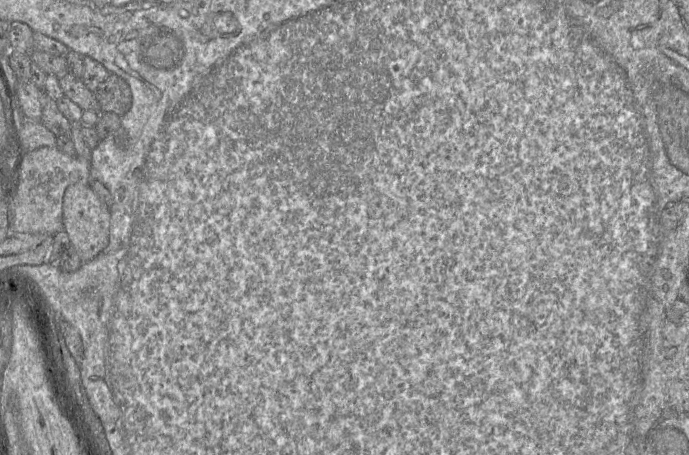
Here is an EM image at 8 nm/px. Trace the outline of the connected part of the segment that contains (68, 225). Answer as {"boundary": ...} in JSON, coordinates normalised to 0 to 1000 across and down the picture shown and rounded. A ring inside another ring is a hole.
{"boundary":[[[104,404],[93,422],[91,499],[119,578],[136,569],[158,534],[160,464],[129,407]]]}

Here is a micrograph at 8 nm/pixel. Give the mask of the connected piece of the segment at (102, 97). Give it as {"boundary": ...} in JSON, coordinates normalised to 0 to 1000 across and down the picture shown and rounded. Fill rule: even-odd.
{"boundary":[[[160,163],[136,202],[147,248],[165,248],[180,255],[190,235],[190,200],[186,185],[173,167]]]}

